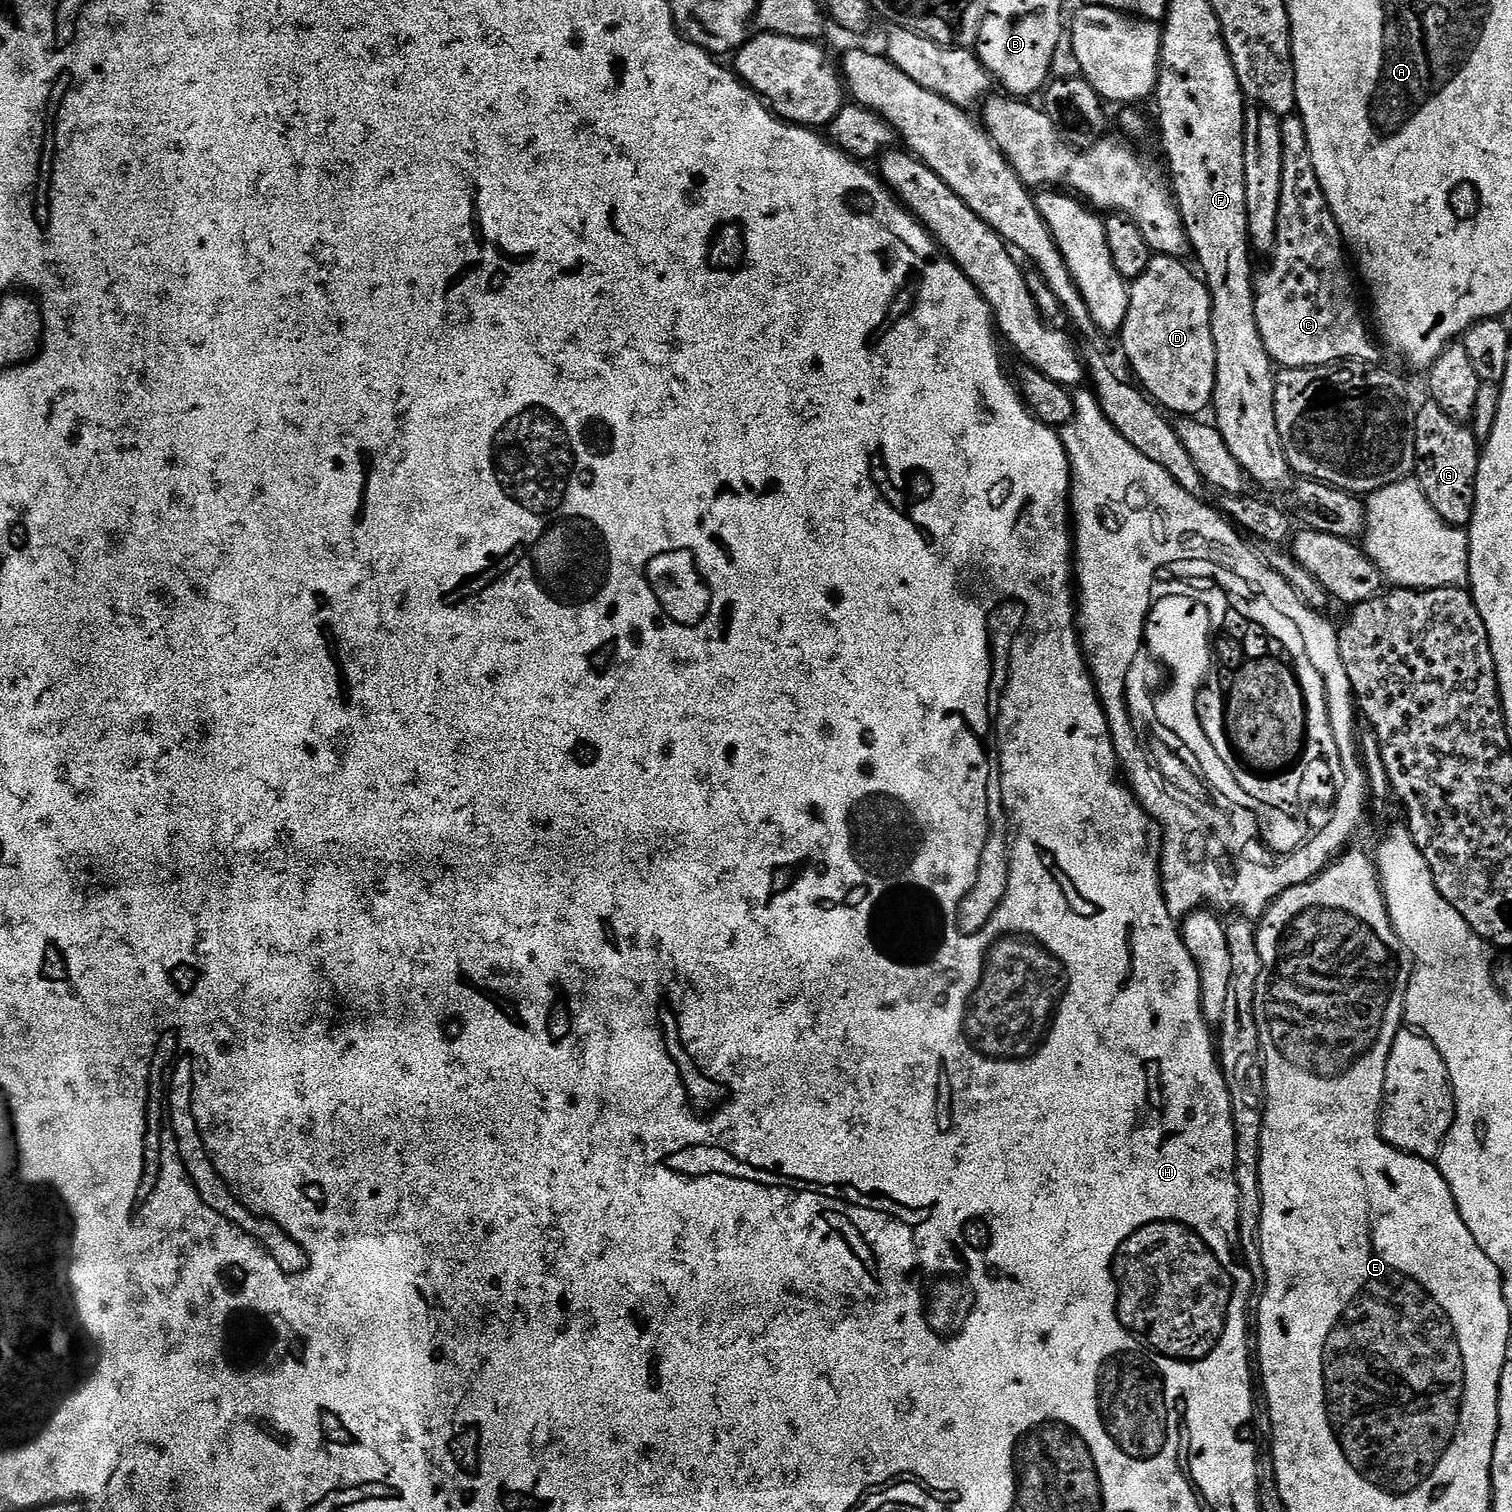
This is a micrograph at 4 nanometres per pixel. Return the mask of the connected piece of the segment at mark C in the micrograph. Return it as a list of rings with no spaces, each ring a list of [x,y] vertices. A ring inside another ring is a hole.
[[[1293,114],[1281,123],[1280,130],[1284,143],[1284,177],[1281,204],[1278,206],[1276,245],[1267,257],[1268,269],[1265,272],[1257,271],[1254,276],[1254,314],[1258,318],[1258,334],[1262,334],[1262,346],[1266,346],[1266,354],[1272,359],[1273,365],[1281,369],[1317,368],[1341,360],[1379,361],[1382,348],[1370,331],[1369,321],[1367,324],[1360,313],[1360,300],[1356,297],[1356,284],[1352,281],[1353,269],[1346,255],[1344,238],[1328,208],[1320,179],[1314,170],[1306,126],[1299,115]]]

